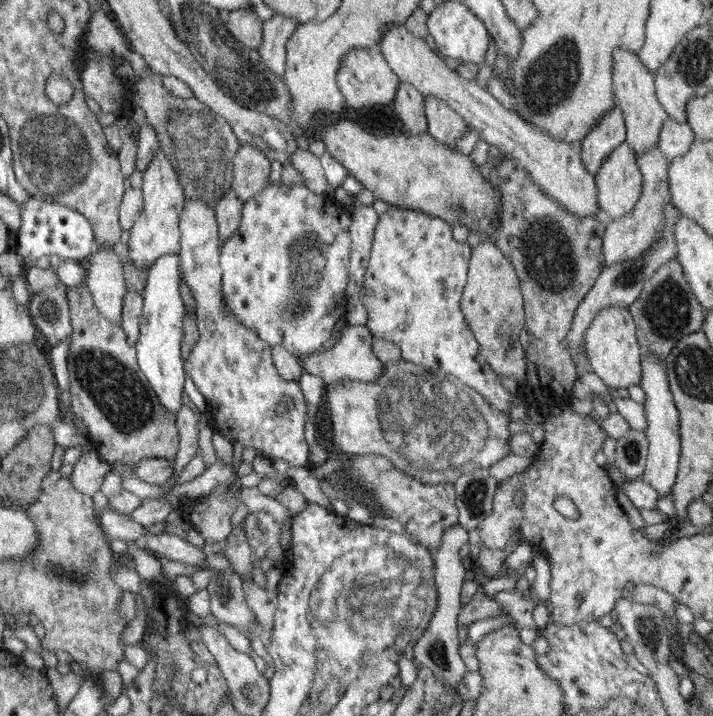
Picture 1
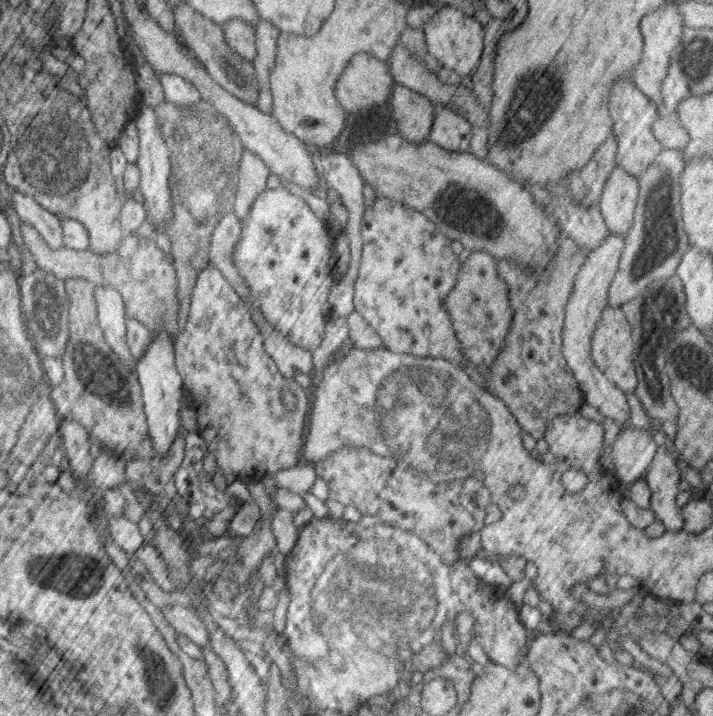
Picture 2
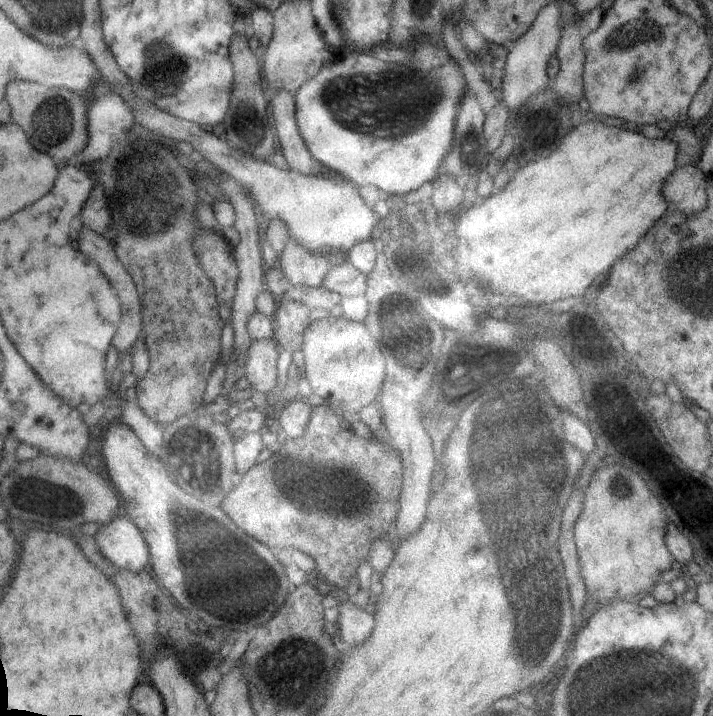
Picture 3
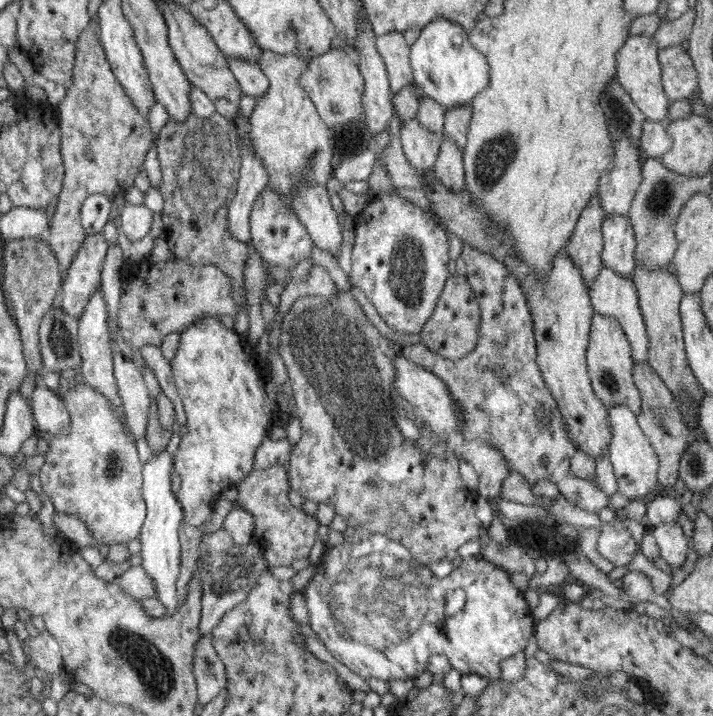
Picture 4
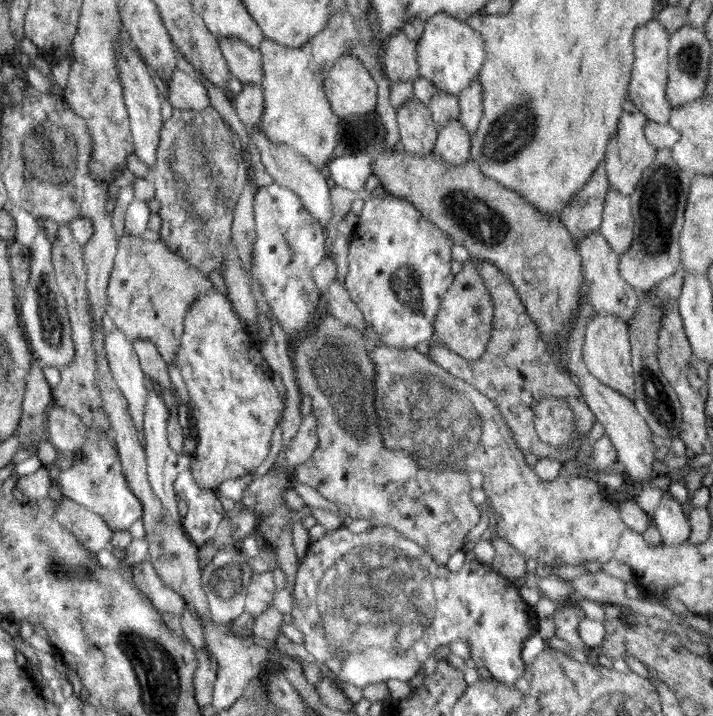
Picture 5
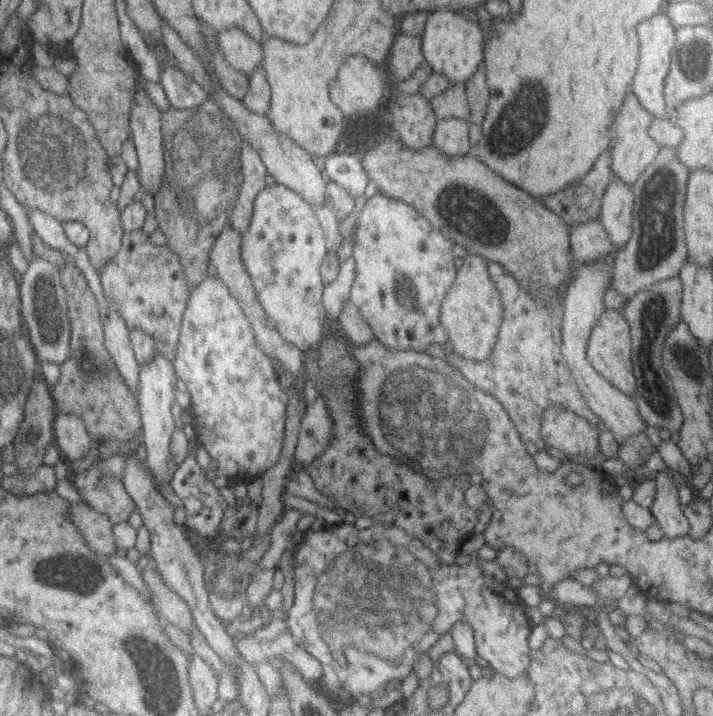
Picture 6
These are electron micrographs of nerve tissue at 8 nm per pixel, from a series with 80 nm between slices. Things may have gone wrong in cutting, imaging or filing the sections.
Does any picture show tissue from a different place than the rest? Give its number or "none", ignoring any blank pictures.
3

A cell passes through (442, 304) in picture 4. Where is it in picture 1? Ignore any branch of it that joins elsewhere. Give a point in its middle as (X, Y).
(492, 302)

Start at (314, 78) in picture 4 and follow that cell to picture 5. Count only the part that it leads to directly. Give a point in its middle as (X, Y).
(353, 91)

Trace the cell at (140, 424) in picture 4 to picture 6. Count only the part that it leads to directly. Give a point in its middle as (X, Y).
(118, 340)

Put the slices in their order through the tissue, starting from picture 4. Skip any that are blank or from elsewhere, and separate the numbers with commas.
4, 5, 6, 2, 1

